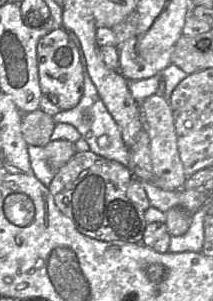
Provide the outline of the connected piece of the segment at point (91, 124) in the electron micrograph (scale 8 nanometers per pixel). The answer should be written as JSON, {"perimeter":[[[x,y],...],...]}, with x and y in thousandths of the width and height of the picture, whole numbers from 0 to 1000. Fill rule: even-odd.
{"perimeter":[[[310,103],[357,150],[371,173],[394,256],[394,302],[371,342],[352,355],[324,365],[277,369],[263,382],[249,385],[249,399],[258,409],[333,412],[380,445],[385,455],[347,472],[357,502],[366,498],[380,505],[423,498],[474,522],[559,538],[577,551],[601,555],[606,495],[592,488],[545,405],[507,372],[498,352],[460,312],[441,276],[418,252],[394,173],[376,136],[338,103]]]}

